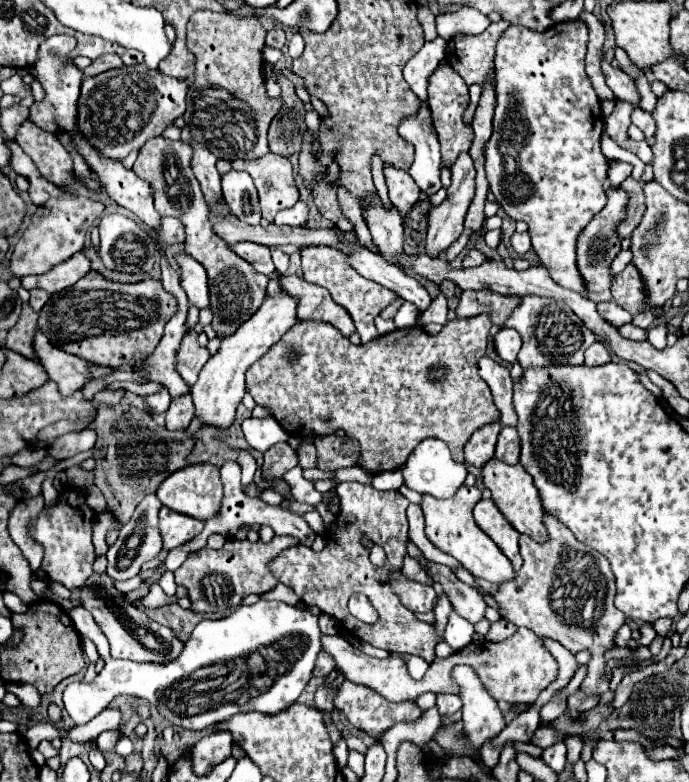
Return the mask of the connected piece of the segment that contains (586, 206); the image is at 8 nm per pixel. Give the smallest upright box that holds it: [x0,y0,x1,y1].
[486,20,608,294]

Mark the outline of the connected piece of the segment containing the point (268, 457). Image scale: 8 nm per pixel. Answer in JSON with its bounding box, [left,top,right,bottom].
[262,442,298,480]

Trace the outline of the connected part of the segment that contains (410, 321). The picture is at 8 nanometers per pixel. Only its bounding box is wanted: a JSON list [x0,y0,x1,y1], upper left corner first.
[394,302,418,328]

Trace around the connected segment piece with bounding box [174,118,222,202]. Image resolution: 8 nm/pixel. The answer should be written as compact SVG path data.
M178 118L174 124L176 124L176 128L180 128L182 140L188 142L188 144L192 146L192 150L194 150L194 156L192 156L192 170L194 170L196 180L198 180L200 186L202 186L202 192L204 192L206 200L208 200L208 202L214 202L216 198L222 196L222 190L220 190L220 174L218 174L218 170L216 170L216 160L218 160L218 158L216 158L212 152L208 152L202 144L198 144L196 140L192 140L190 130L188 130L188 126L184 124L182 118Z

